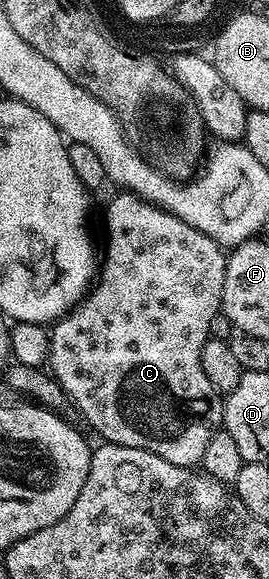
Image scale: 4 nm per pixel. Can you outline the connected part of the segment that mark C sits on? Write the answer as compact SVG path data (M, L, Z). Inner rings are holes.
M121 191L116 195L118 197L105 209L105 257L103 253L103 260L99 265L99 276L84 299L52 326L49 334L47 365L57 382L63 387L65 394L69 396L75 409L77 405L78 411L85 416L86 423L108 444L139 447L143 451L151 451L155 455L167 459L167 463L193 467L200 462L211 435L219 425L219 395L211 387L207 375L203 375L201 348L203 343L210 338L211 319L215 319L215 315L221 312L221 296L223 295L227 257L222 246L217 245L210 237L203 235L195 227L183 223L183 219L175 219L175 215L157 208L156 205L142 200L141 197L134 196L133 193Z

